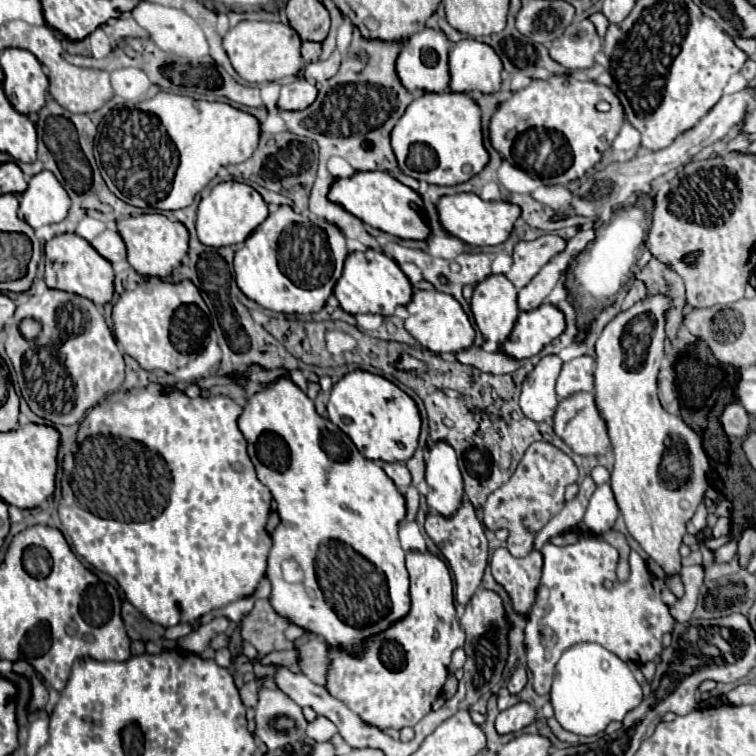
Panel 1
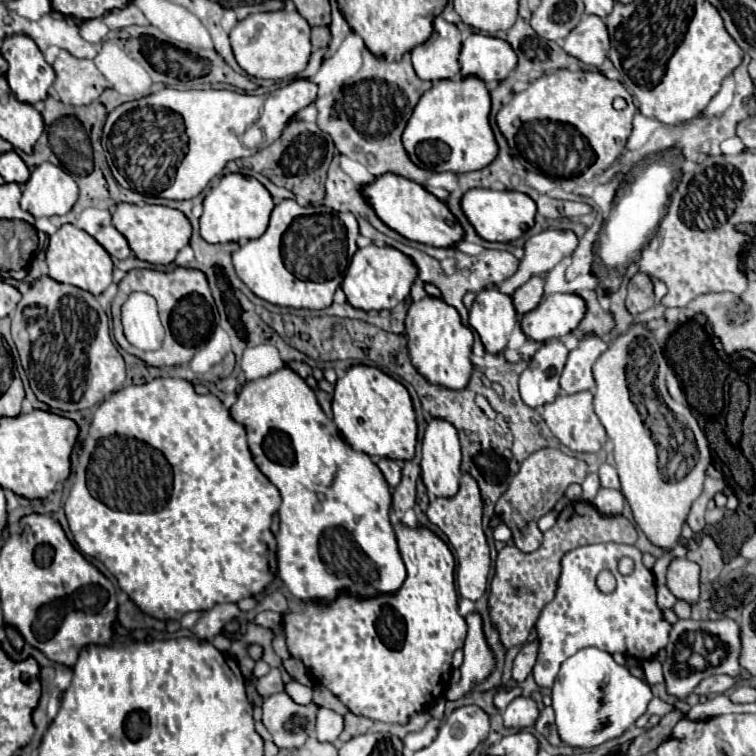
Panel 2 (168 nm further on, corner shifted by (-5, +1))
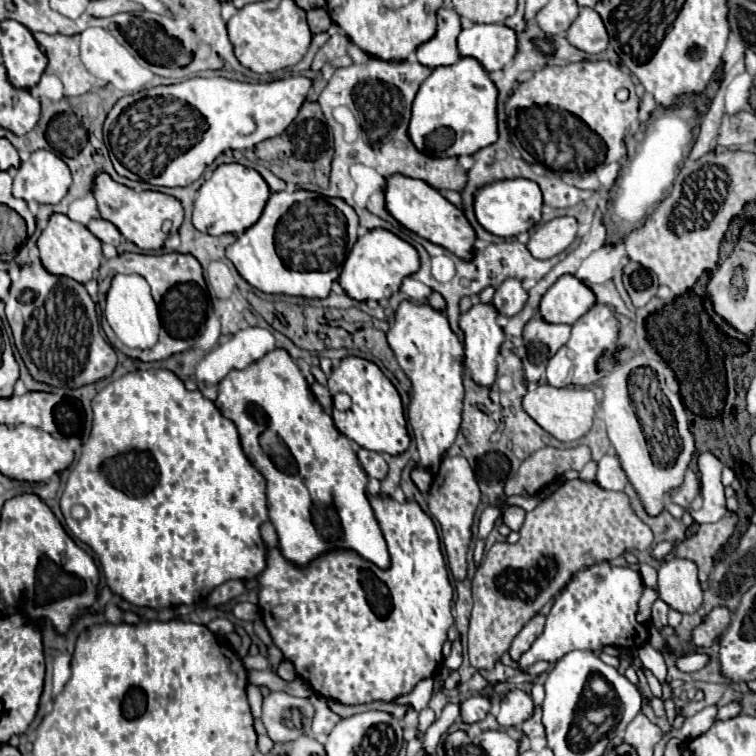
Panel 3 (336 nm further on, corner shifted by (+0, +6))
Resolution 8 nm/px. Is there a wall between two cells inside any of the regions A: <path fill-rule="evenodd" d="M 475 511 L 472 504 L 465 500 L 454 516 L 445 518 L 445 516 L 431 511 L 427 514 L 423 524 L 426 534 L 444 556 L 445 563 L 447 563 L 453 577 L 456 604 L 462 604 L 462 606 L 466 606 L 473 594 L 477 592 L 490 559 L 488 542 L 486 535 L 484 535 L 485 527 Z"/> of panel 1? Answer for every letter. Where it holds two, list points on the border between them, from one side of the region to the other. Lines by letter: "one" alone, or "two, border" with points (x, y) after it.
A: one

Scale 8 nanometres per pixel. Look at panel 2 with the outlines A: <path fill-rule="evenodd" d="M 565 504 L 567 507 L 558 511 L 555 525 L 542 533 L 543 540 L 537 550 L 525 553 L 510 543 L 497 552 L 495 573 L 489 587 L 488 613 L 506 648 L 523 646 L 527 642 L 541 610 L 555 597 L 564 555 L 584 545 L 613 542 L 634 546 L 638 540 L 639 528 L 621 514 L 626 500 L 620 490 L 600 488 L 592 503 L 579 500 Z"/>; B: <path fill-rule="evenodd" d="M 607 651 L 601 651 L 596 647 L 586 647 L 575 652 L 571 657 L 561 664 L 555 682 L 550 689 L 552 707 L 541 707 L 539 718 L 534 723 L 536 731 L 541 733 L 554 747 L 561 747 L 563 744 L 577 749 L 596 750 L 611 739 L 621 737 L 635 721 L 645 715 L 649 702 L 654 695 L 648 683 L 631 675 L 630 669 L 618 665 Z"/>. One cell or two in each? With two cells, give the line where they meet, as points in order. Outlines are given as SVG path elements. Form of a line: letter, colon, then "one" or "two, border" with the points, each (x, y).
A: two, border (592, 503), (599, 511), (605, 514), (620, 514)
B: two, border (552, 707), (556, 733), (564, 743)

